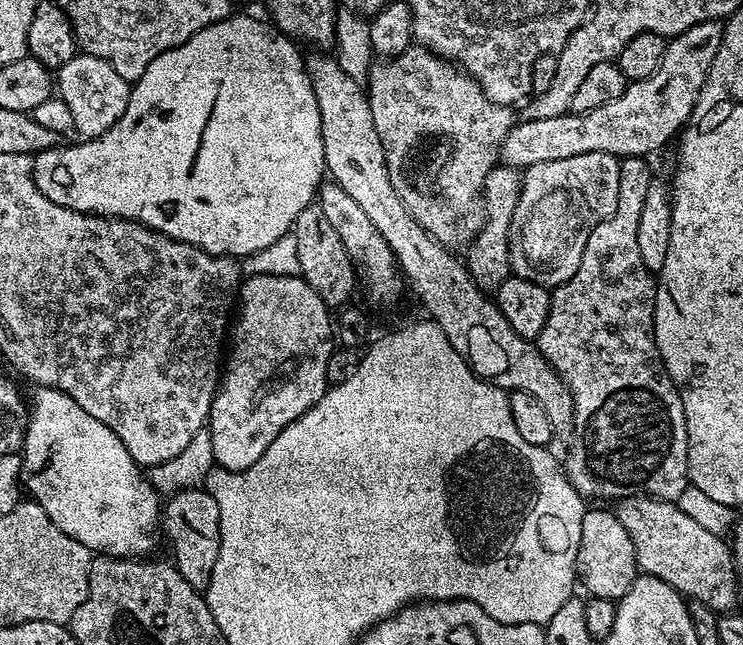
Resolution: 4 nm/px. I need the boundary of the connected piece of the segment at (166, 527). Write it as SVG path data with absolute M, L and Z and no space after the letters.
M200 486L181 488L180 491L171 493L162 508L162 532L163 535L164 532L168 535L168 540L172 543L171 555L182 578L186 578L186 582L190 582L192 588L207 589L214 574L214 562L218 562L218 502L214 502L212 495Z

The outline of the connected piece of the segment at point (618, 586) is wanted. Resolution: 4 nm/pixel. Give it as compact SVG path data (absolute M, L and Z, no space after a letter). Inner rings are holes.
M592 506L582 518L582 538L578 542L576 575L589 597L618 602L630 590L638 575L634 542L626 534L626 526L618 522L615 511L604 506ZM596 507L596 508L592 508Z

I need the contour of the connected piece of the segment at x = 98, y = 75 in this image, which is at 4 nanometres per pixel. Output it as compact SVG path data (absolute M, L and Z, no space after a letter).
M77 54L58 70L58 96L64 99L64 108L73 118L73 129L84 138L101 136L126 114L132 89L130 82L102 58Z

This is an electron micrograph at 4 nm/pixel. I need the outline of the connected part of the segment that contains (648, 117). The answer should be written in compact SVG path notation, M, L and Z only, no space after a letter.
M707 20L706 22L698 22L694 26L690 26L690 30L686 30L682 34L678 34L677 36L671 37L667 41L664 57L662 58L662 62L658 66L658 70L654 70L654 74L650 74L650 78L646 78L645 80L633 80L629 83L628 88L622 93L618 94L618 98L612 99L610 102L606 102L606 106L598 106L594 110L590 110L589 112L567 112L564 116L559 116L558 118L538 118L537 120L529 120L527 118L521 119L520 121L513 123L512 128L506 134L506 138L504 139L504 143L502 145L502 160L503 163L509 164L512 168L525 169L530 166L534 166L538 162L554 162L558 158L572 158L577 156L578 154L590 154L591 152L605 152L606 154L610 154L611 156L617 158L623 158L626 156L643 156L645 158L651 157L651 152L656 152L660 147L663 146L664 143L667 142L668 139L675 137L677 133L683 129L684 125L687 124L688 119L690 118L690 114L694 110L694 106L698 102L698 94L702 90L702 86L706 82L706 78L708 77L708 71L710 70L710 66L714 62L714 54L718 54L718 50L720 49L720 43L722 42L722 38L724 37L724 25L725 21L721 20Z

